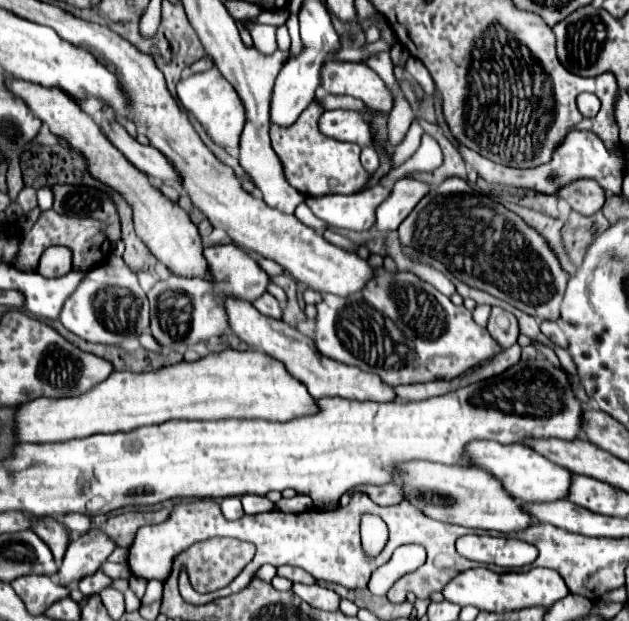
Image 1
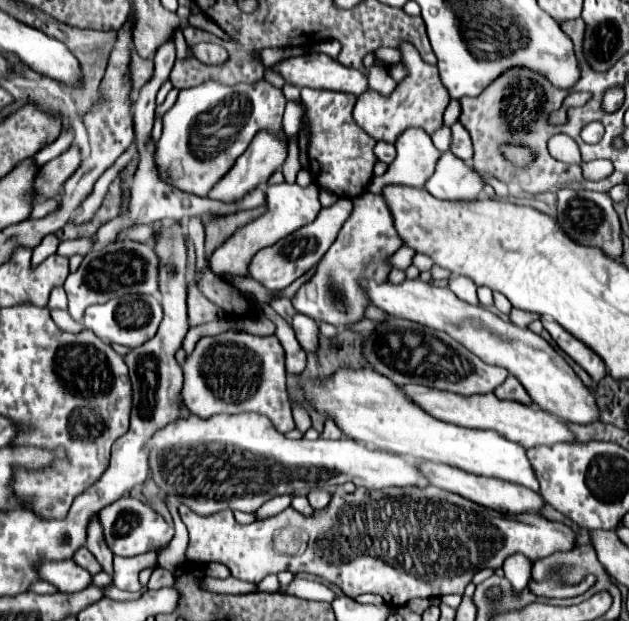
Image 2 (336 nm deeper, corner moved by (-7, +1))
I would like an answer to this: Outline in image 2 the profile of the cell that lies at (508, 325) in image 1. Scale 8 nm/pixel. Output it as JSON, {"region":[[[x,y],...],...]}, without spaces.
{"region":[[[513,309],[513,311],[511,311],[511,321],[513,321],[515,325],[519,325],[519,327],[527,327],[529,323],[533,323],[533,321],[537,321],[537,319],[541,319],[541,317],[537,317],[537,313],[525,313],[525,311],[521,311],[521,309]]]}

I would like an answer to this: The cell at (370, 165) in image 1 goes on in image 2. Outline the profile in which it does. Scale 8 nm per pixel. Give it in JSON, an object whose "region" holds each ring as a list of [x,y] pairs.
{"region":[[[379,141],[375,145],[375,155],[379,161],[385,161],[385,163],[391,163],[395,159],[395,145],[391,143],[385,143],[385,141]]]}

